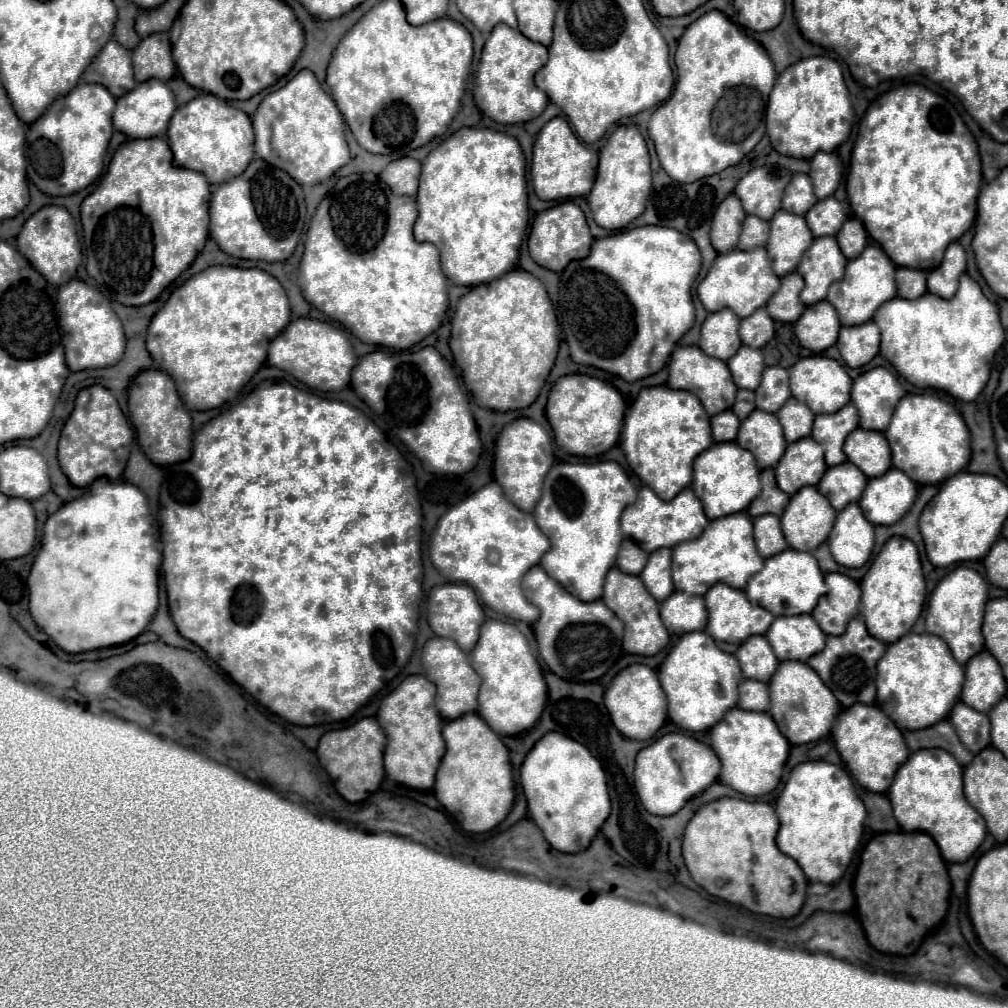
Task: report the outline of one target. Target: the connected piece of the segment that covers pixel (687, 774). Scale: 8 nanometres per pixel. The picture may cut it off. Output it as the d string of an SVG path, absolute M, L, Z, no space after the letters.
M667 733L639 751L635 765L635 789L649 813L675 815L691 797L715 783L717 775L719 759L715 759L711 747L681 733Z

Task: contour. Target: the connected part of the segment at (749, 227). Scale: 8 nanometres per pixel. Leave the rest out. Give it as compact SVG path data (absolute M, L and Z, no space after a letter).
M747 215L743 221L743 233L739 237L739 249L755 249L767 243L769 223L755 215Z

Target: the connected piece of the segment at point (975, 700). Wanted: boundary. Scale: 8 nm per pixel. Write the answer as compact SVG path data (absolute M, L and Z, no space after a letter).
M983 649L979 655L971 657L965 665L965 683L961 701L969 707L987 713L999 699L1007 693L1007 683L1003 679L1003 671L995 657Z

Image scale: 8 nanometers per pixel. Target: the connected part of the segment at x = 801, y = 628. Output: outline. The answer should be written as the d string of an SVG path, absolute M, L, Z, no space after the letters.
M811 615L775 617L765 637L779 661L807 661L825 647L825 635L819 631L819 625L811 619Z

